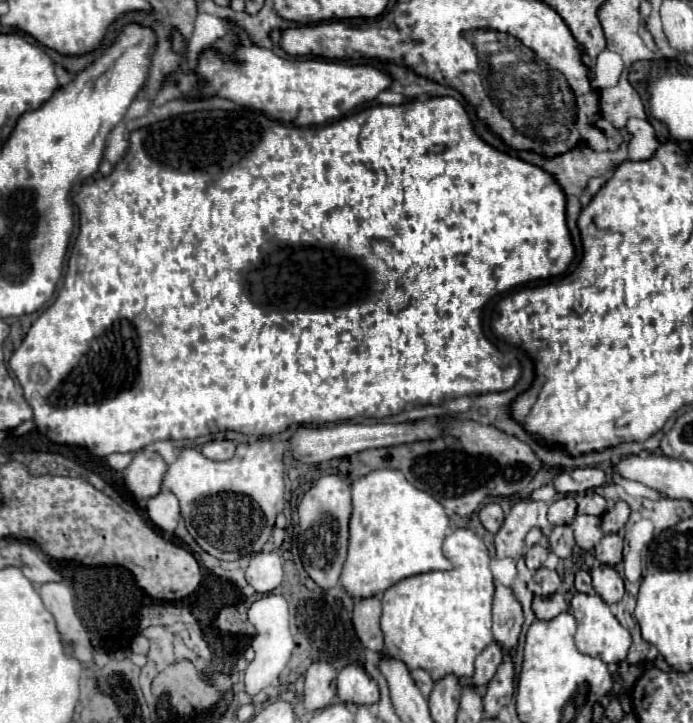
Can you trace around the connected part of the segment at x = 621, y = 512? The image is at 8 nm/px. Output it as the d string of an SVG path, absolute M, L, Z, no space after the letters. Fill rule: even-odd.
M617 501L603 517L601 517L601 529L605 533L617 533L621 527L625 527L627 519L629 519L629 505L625 501Z

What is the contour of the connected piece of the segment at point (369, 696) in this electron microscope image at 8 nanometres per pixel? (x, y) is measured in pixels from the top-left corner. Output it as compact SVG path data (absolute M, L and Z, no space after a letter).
M353 663L339 671L337 697L345 703L373 705L379 701L379 687L377 681L369 677L361 665Z

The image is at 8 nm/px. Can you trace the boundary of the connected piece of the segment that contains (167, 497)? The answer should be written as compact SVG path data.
M163 489L157 497L151 497L147 501L147 515L153 521L153 525L167 533L173 533L181 519L177 497L171 491Z

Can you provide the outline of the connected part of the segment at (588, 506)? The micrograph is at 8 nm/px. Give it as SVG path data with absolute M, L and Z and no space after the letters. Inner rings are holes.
M587 491L583 497L579 497L579 513L601 517L607 509L609 509L609 503L595 491Z

